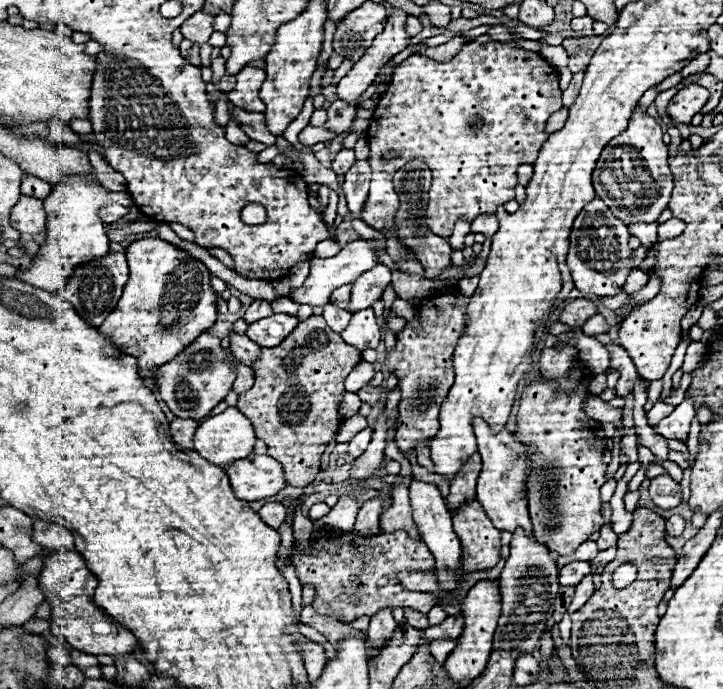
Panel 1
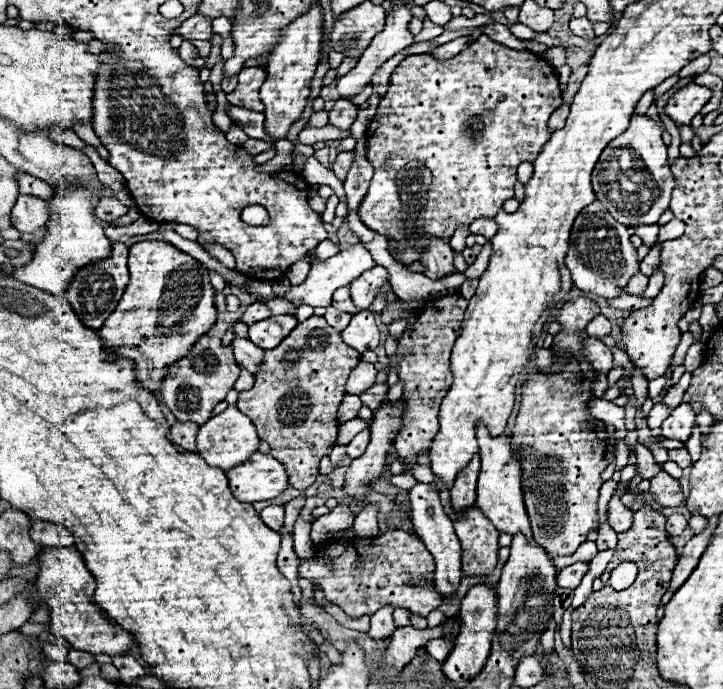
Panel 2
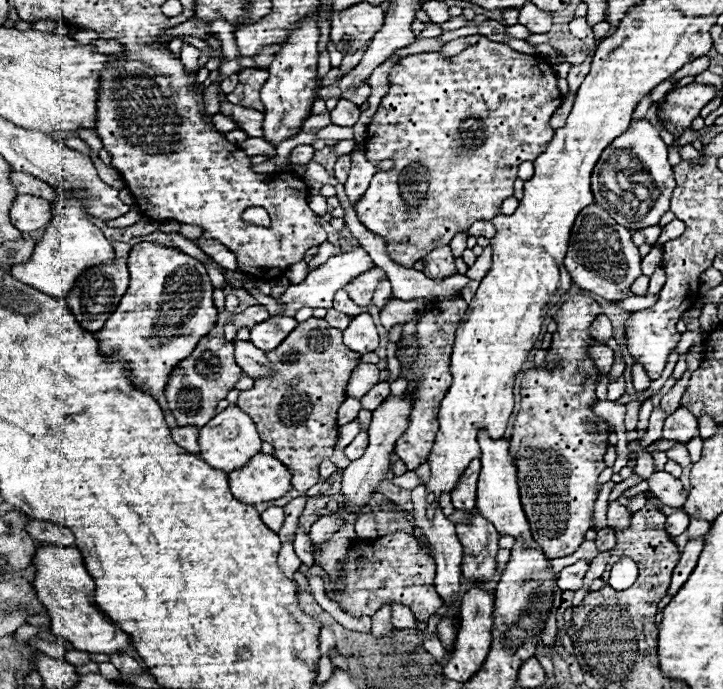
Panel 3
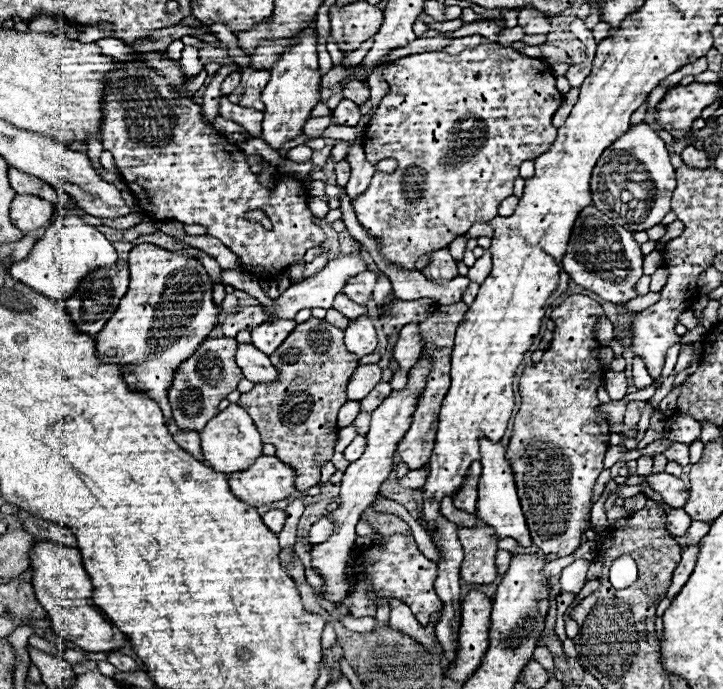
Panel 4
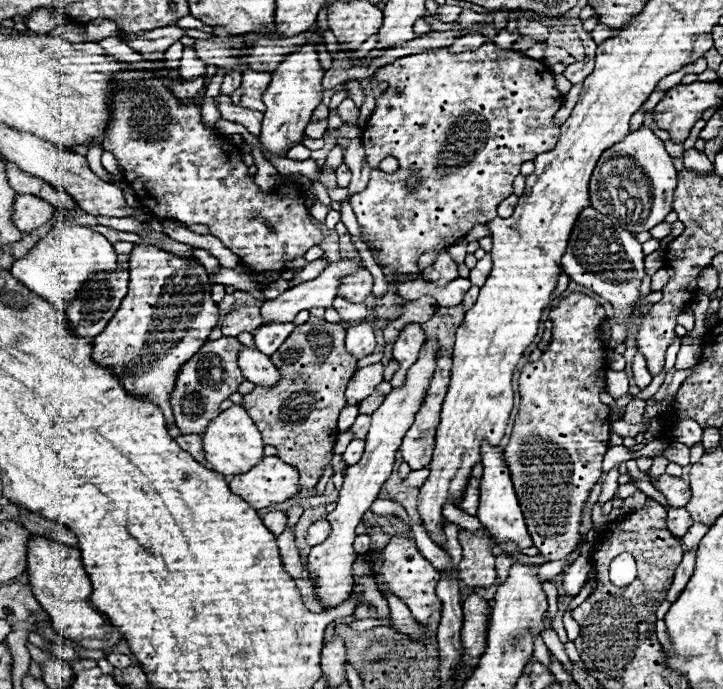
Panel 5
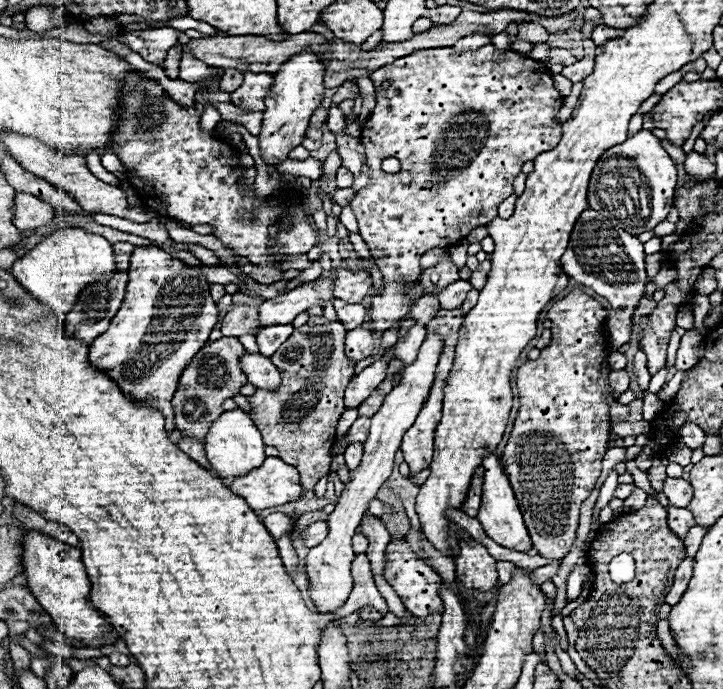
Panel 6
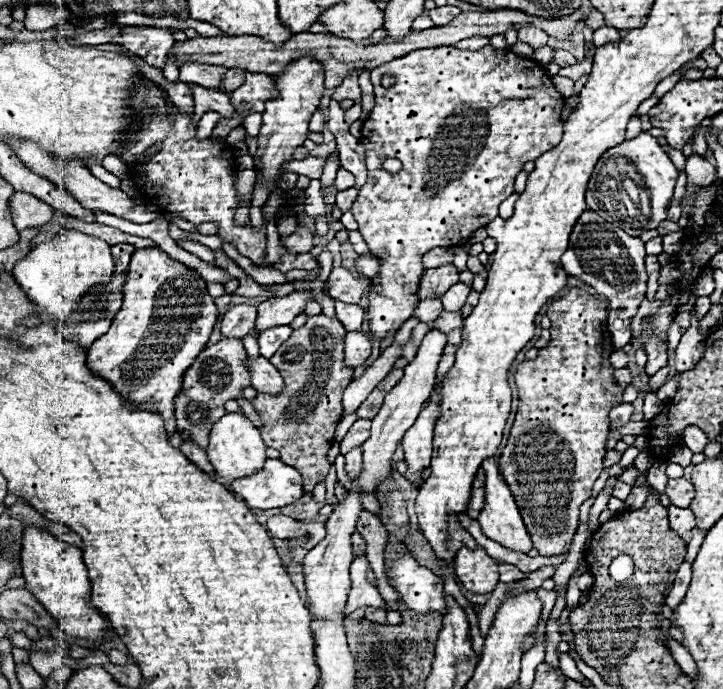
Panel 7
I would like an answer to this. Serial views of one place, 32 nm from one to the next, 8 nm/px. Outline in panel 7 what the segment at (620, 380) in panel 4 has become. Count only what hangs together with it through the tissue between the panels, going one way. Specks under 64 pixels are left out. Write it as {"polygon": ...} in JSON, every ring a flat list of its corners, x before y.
{"polygon":[[620,368,620,370,614,370,612,380,616,382,616,386,620,386,620,388,624,390,624,388,628,388,628,384,632,382,632,374,630,374,628,368]]}

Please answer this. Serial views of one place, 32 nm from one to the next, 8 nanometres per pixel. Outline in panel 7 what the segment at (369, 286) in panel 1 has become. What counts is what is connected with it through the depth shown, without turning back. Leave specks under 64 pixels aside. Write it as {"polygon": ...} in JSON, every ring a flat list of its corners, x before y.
{"polygon":[[333,268,327,280,327,290,334,300,356,304,366,294,370,286,370,278,360,274,350,274,346,268]]}

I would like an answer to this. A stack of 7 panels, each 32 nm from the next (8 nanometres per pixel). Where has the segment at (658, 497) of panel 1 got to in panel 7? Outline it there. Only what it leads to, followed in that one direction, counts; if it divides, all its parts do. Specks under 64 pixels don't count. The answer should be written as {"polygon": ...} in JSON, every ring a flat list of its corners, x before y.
{"polygon":[[684,478,668,480,664,494,670,498,670,502,672,502,674,506,688,508,688,504,690,504,692,498,694,498,694,486,692,486,690,480,684,480]]}

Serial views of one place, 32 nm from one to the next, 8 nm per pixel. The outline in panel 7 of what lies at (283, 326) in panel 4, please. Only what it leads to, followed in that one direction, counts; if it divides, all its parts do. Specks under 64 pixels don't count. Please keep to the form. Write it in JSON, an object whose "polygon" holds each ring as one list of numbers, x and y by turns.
{"polygon":[[274,326,274,328,268,328,264,332,258,334,258,344,260,344,260,354,264,358,270,358,278,346,282,346,282,342,286,342,286,338,292,334,292,328,290,326]]}

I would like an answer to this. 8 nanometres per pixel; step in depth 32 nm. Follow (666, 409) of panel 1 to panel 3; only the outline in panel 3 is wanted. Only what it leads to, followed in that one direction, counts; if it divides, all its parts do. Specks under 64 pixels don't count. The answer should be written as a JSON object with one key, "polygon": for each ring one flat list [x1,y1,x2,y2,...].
{"polygon":[[654,407,649,418,649,424,646,437,640,440,639,445,643,448,649,446,651,443,662,438,662,428,664,420,667,418,667,414,660,407]]}

